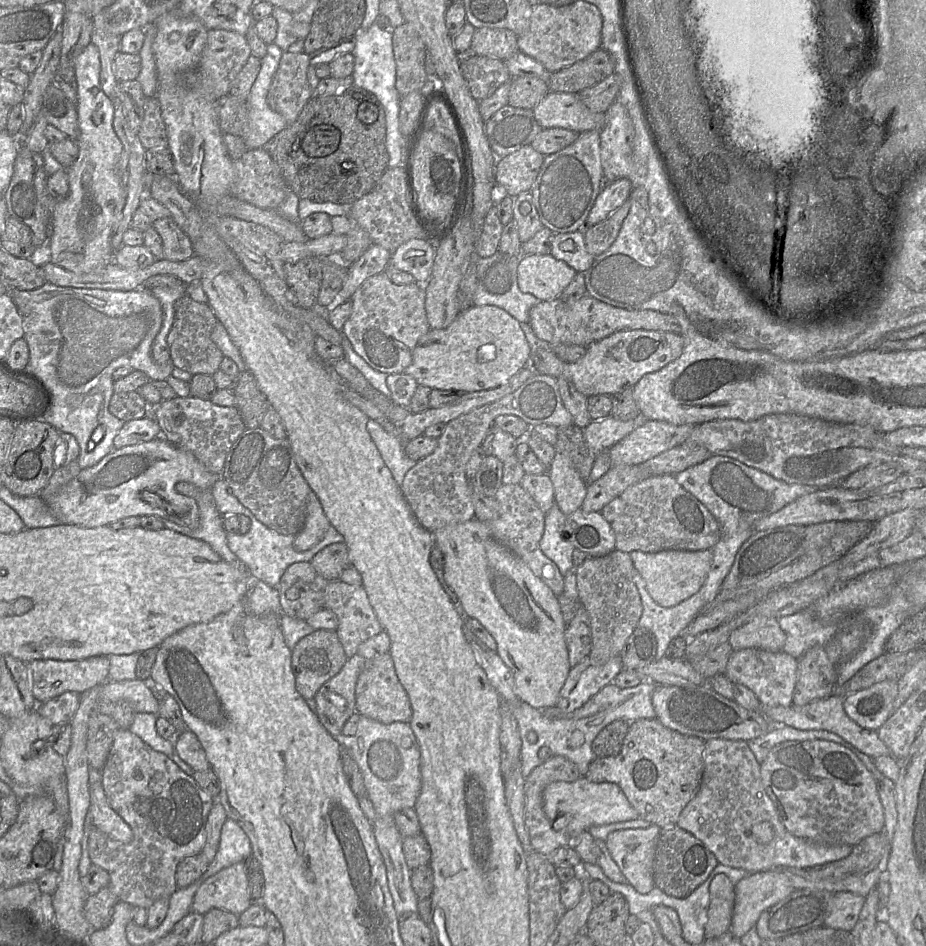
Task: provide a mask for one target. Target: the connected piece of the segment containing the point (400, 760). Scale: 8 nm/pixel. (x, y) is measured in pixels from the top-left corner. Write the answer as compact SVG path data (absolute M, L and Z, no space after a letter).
M363 715L360 717L355 734L344 735L340 733L332 737L358 765L366 787L366 795L373 804L376 814L375 820L372 822L373 833L385 864L388 887L398 919L403 914L418 913L418 898L411 885L412 870L405 861L402 846L403 837L399 833L394 820L394 814L397 811L413 808L421 789L420 750L416 737L408 723L392 722L383 724Z

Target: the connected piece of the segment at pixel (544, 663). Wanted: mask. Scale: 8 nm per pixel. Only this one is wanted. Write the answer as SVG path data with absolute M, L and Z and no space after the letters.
M472 519L434 533L435 546L444 556L444 580L457 595L465 616L478 620L495 639L496 652L512 671L518 700L536 709L555 707L571 666L565 642L567 624L558 597L536 577L520 557L495 540L486 524Z

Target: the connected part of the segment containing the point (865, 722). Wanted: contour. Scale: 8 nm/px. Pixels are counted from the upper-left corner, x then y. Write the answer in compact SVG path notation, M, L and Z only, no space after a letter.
M883 680L845 696L844 710L862 728L877 731L894 712L897 694L897 680Z

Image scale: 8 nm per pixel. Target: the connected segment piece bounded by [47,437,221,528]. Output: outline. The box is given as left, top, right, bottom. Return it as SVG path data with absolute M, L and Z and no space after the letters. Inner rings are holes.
M162 437L147 442L134 444L113 450L96 465L84 468L80 473L63 486L48 502L48 507L62 524L71 524L81 527L97 527L109 525L119 519L129 516L154 515L169 521L185 524L196 528L199 524L199 508L195 499L176 491L175 485L181 481L190 482L202 489L210 490L220 479L220 474L207 469L191 452L177 448ZM143 494L159 495L170 504L171 511L155 510L143 499Z

